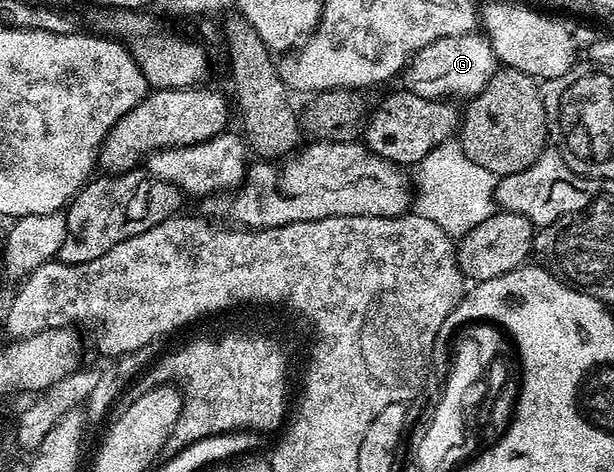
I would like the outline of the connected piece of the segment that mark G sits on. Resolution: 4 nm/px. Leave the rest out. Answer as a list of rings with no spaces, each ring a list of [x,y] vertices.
[[[469,33],[430,41],[430,45],[426,45],[408,60],[402,72],[402,80],[404,79],[403,86],[418,97],[427,99],[456,97],[452,95],[471,97],[477,95],[487,85],[497,70],[498,60],[488,36],[483,33]]]

